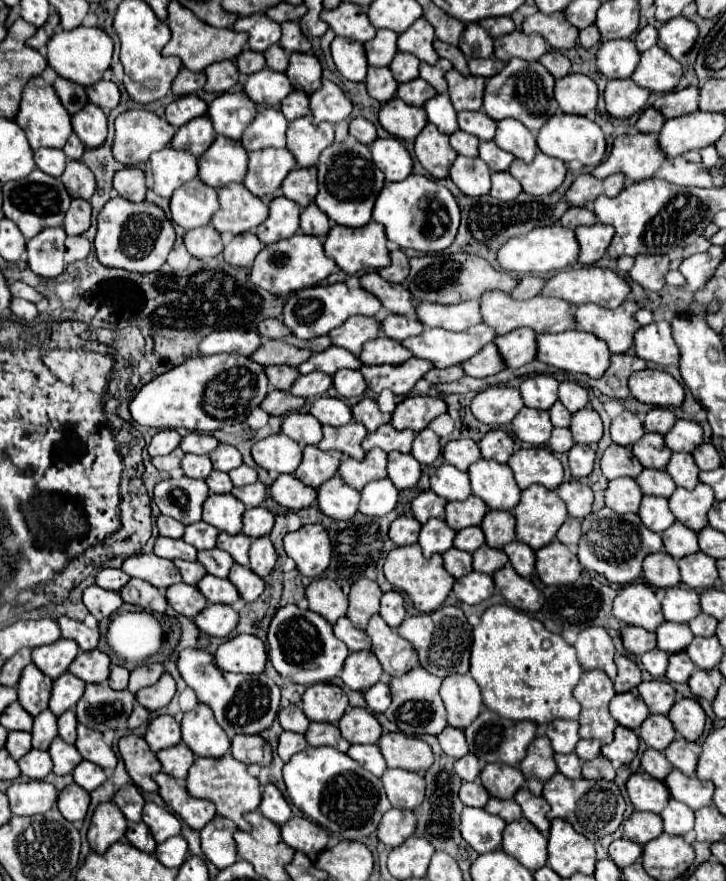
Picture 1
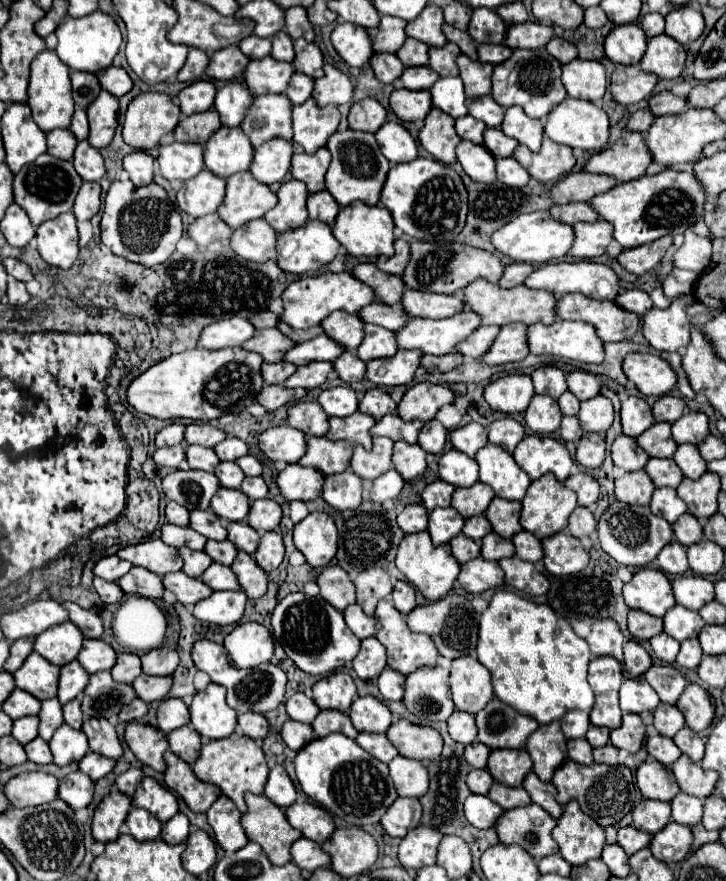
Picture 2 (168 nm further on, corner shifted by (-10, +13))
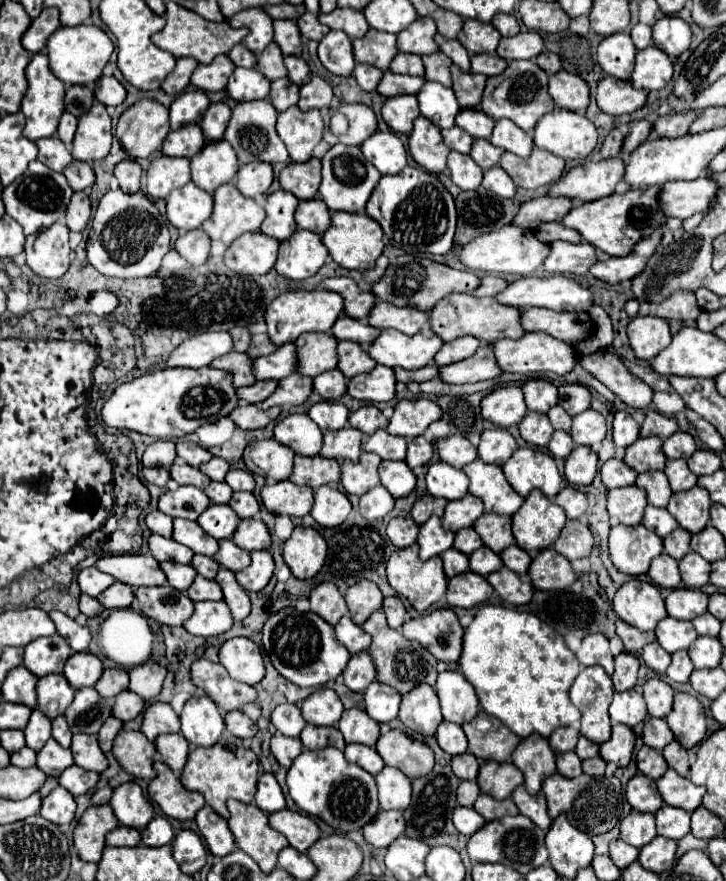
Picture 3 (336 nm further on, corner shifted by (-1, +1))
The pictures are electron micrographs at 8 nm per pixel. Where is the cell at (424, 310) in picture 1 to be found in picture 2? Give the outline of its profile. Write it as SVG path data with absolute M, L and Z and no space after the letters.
M404 288L402 308L412 318L448 318L466 308L460 296L444 296L432 292L416 292Z

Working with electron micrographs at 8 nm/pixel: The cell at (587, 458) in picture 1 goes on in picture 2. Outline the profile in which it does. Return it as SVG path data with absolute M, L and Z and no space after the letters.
M584 434L576 448L576 462L584 468L600 468L604 462L604 434Z

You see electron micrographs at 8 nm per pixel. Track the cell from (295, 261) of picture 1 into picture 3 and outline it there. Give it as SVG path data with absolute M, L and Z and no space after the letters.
M297 228L297 232L281 242L275 270L279 276L301 282L317 274L325 264L329 252L321 242L321 236L309 230Z

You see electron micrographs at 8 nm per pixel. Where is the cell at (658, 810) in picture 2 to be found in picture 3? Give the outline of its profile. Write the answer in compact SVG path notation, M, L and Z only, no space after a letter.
M631 812L621 822L621 838L635 848L643 848L655 836L657 836L657 828L655 828L655 816L653 814Z

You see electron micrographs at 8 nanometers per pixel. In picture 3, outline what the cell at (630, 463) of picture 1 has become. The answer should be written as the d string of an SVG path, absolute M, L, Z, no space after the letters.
M611 458L601 466L601 478L607 488L619 488L619 486L635 484L637 472L633 468L629 468L623 460Z

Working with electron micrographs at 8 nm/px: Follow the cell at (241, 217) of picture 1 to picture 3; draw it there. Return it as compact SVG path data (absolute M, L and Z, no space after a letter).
M235 184L217 188L213 200L215 208L211 218L203 222L203 230L211 240L221 240L225 246L245 232L257 232L265 220L265 210L253 198L243 196Z

